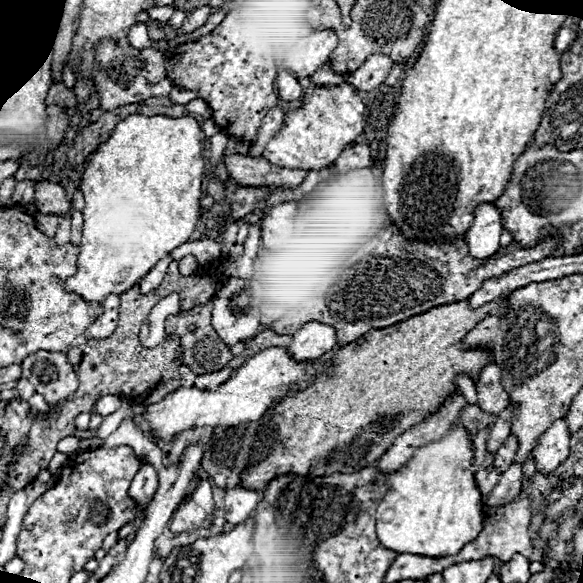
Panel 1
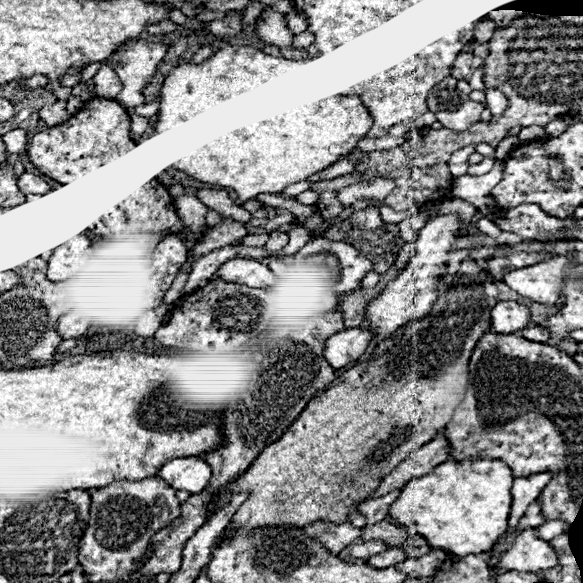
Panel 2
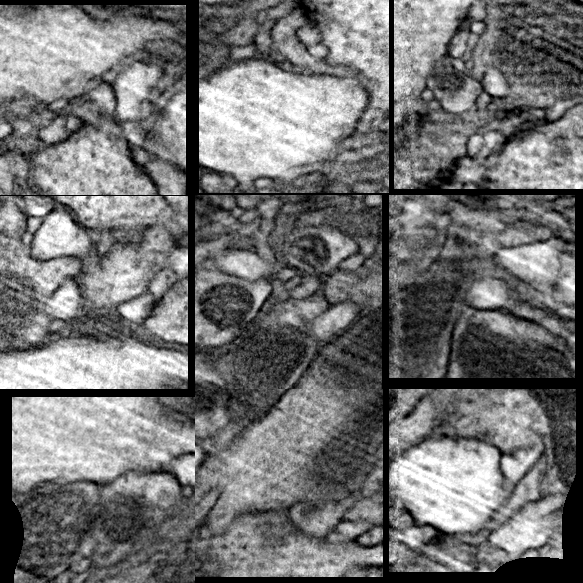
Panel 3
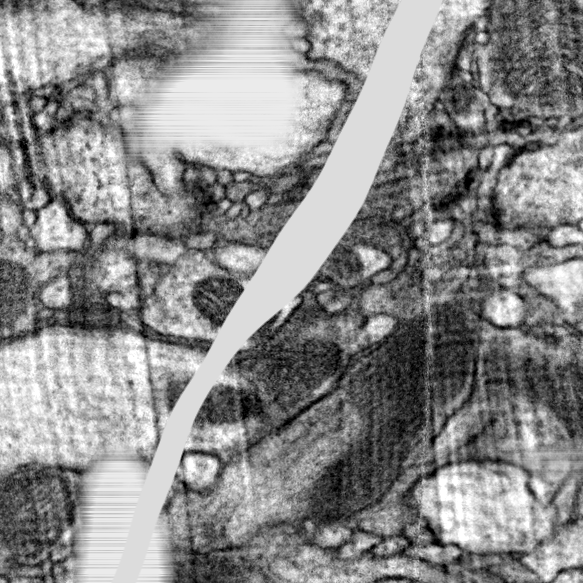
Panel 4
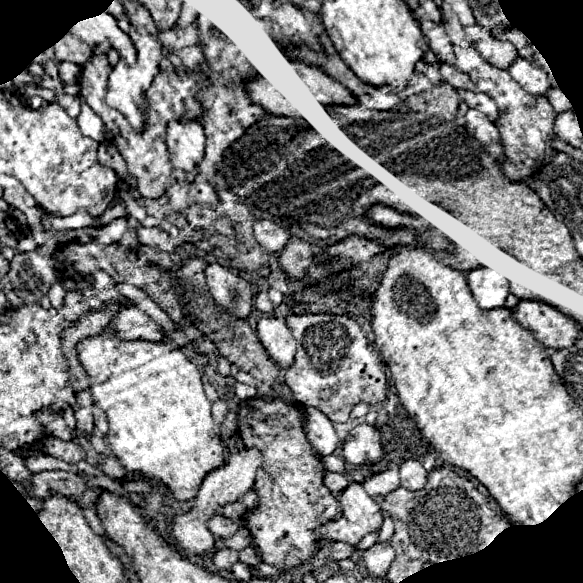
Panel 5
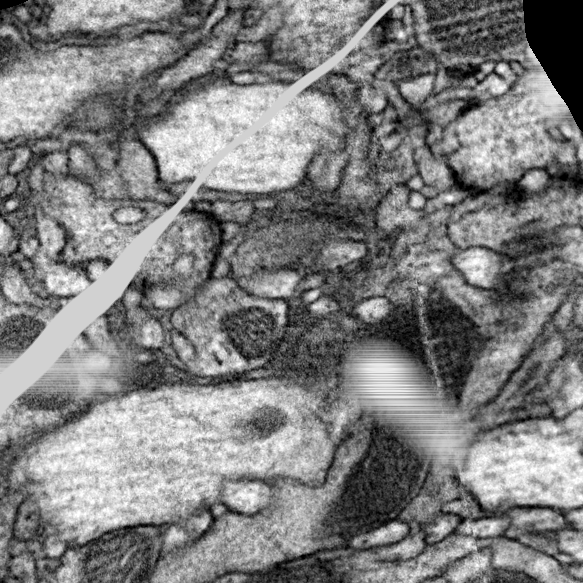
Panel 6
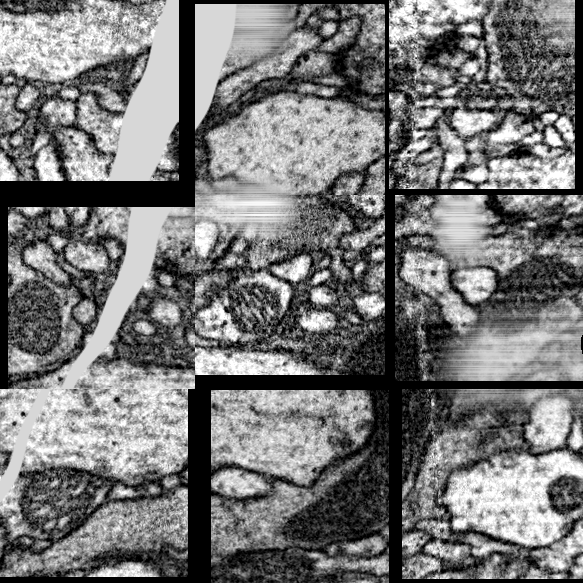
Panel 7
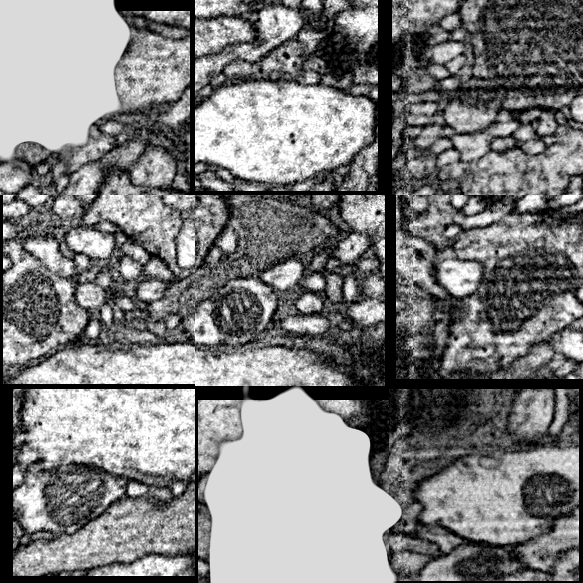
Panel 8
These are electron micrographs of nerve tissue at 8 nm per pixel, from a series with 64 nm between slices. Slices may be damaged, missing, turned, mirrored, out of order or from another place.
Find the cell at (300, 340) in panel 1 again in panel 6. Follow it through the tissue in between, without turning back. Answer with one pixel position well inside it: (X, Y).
(372, 311)

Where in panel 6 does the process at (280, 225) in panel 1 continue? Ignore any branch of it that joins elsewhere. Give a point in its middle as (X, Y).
(281, 286)

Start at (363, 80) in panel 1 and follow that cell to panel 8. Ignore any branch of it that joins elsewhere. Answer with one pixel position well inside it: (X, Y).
(89, 296)

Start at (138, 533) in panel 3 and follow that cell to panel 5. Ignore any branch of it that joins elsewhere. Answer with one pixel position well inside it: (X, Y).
(551, 327)

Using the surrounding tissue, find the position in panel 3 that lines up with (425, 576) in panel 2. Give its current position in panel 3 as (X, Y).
(411, 552)

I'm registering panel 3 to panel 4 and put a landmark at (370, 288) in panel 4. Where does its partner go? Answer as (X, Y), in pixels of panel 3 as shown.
(336, 275)

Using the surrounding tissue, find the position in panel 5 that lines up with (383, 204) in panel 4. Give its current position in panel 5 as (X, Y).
(162, 300)

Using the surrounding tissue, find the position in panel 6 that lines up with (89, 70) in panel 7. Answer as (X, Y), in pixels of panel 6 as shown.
(76, 120)

